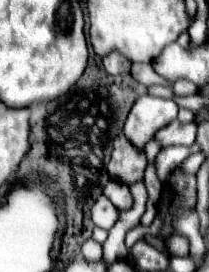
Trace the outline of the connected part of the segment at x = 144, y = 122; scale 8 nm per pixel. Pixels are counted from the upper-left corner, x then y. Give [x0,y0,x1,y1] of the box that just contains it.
[124,95,178,151]

